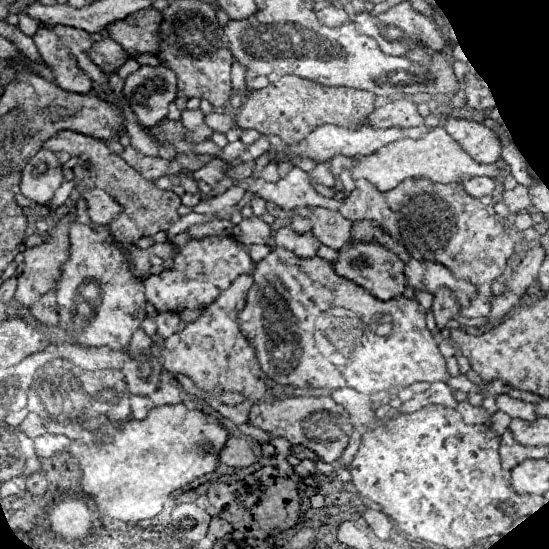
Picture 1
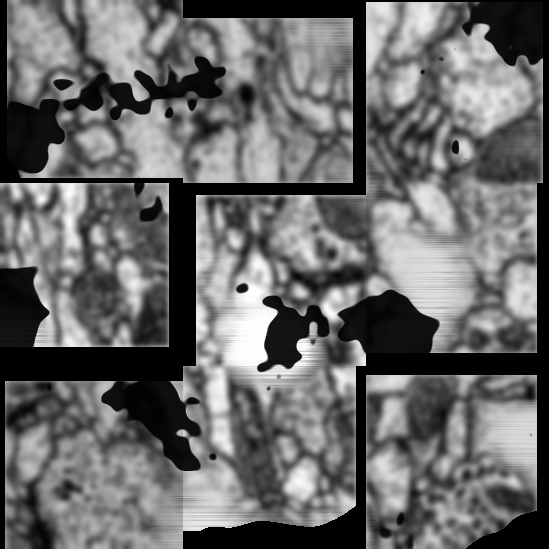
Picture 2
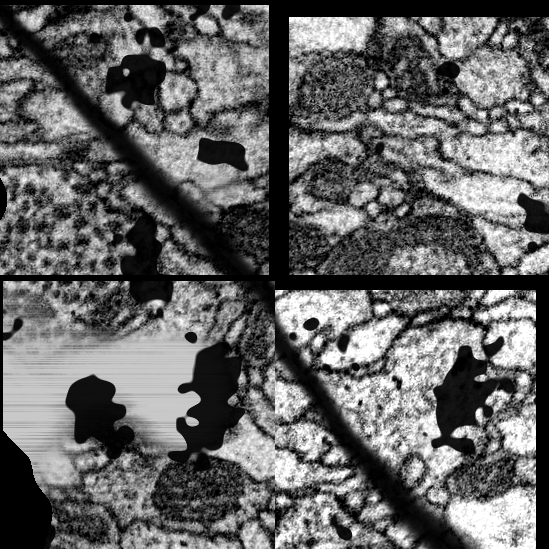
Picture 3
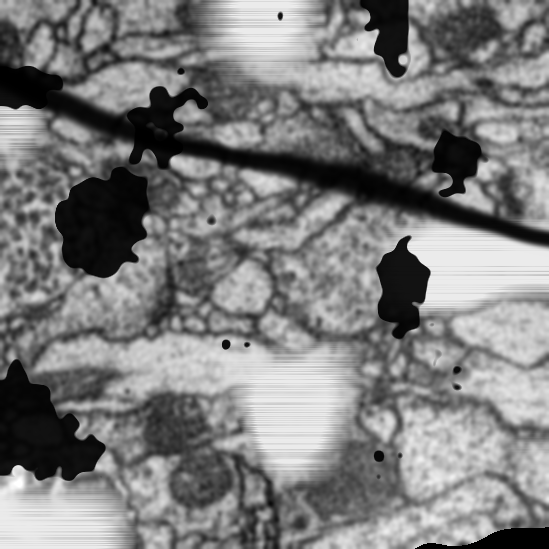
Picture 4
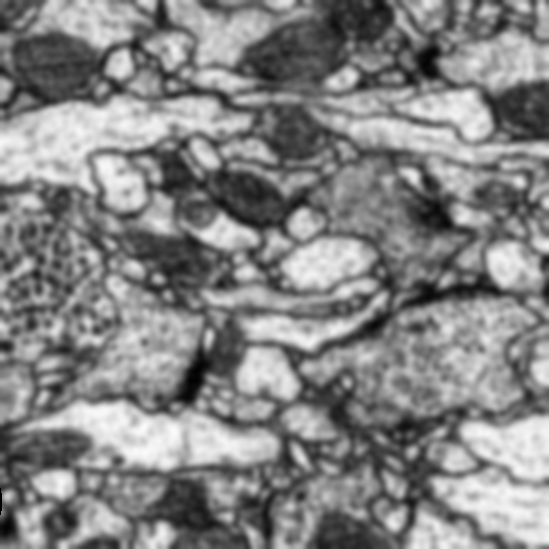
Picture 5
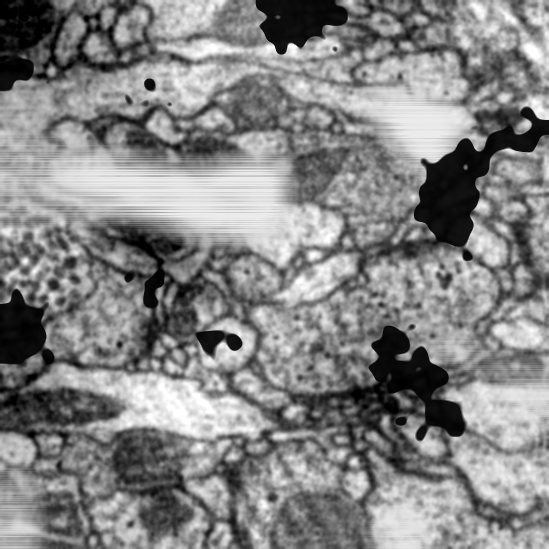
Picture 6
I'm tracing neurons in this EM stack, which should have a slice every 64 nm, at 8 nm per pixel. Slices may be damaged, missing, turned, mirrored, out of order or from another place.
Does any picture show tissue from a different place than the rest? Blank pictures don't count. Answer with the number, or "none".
1

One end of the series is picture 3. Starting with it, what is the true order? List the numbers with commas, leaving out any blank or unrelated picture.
3, 2, 6, 4, 5

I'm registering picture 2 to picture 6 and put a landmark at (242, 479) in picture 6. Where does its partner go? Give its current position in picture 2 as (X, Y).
(311, 279)

